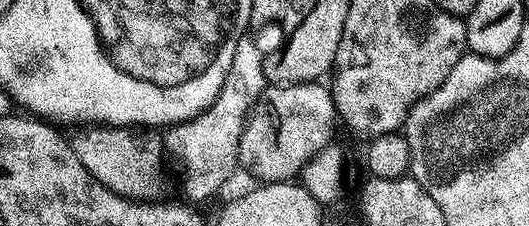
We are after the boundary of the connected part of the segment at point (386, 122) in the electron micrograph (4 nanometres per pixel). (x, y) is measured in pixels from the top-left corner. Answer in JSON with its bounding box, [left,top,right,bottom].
[329,27,439,137]

